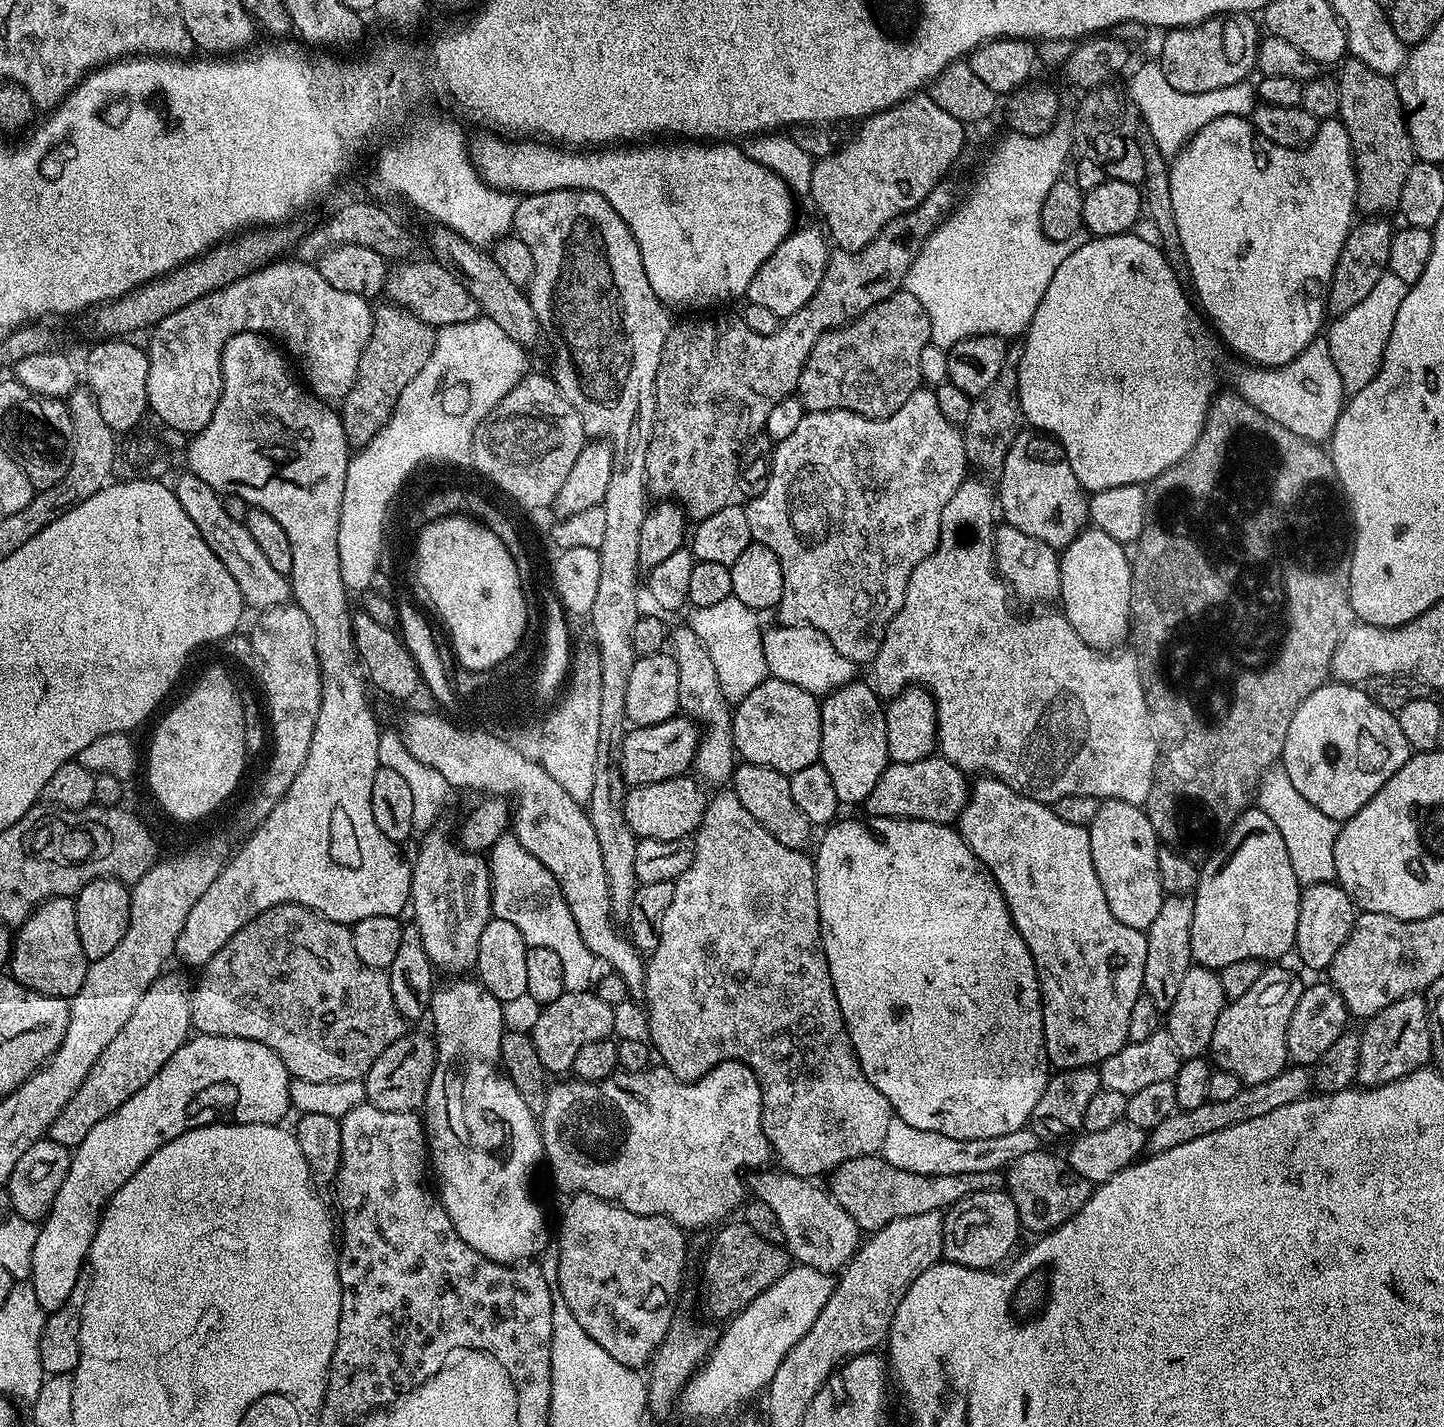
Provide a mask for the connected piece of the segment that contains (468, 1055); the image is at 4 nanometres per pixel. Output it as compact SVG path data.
M456 978L453 980L456 980L453 984L448 984L445 988L437 987L432 993L430 1020L436 1023L436 1032L434 1031L436 1065L434 1066L434 1074L430 1078L428 1097L424 1099L423 1106L423 1111L428 1112L428 1120L426 1116L426 1143L430 1153L430 1164L434 1169L435 1183L436 1180L440 1183L440 1188L438 1187L440 1203L444 1205L450 1222L454 1222L454 1230L458 1230L462 1242L466 1242L474 1250L478 1250L478 1254L499 1264L528 1262L536 1258L536 1255L548 1244L548 1224L544 1221L544 1212L536 1205L536 1200L532 1197L531 1190L528 1189L528 1183L532 1180L532 1171L535 1170L539 1160L541 1163L544 1156L544 1143L540 1137L538 1116L537 1113L530 1110L530 1106L526 1106L526 1102L522 1102L522 1094L518 1094L515 1083L507 1075L500 1076L500 1072L502 1073L500 1047L506 1031L506 1025L504 1025L505 1005L498 998L494 998L494 994L490 994L490 990L486 990L479 979Z

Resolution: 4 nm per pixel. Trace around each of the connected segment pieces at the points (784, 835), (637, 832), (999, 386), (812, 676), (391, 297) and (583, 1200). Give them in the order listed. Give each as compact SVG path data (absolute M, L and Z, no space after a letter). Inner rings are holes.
M740 762L732 773L730 788L735 792L741 806L750 810L750 814L754 814L754 822L770 830L770 834L774 834L774 838L778 838L782 846L790 846L797 850L807 849L814 825L808 821L806 814L802 814L802 810L798 810L794 797L790 794L790 782L784 773L770 770L770 766Z
M688 774L675 776L662 782L650 782L629 787L624 797L626 822L630 822L632 833L638 838L682 840L691 837L699 828L704 812L708 808L709 797L704 796L703 790L705 791Z
M1016 338L1008 344L1008 353L1004 359L1002 370L998 370L998 378L986 386L981 396L975 397L970 410L970 418L962 426L964 445L969 465L981 468L984 472L999 474L1004 471L1006 454L1022 430L1022 413L1018 398L1018 370L1024 353L1023 339Z
M777 623L776 628L764 632L762 650L766 654L768 676L782 682L794 682L794 686L802 686L817 698L823 698L829 692L844 684L851 684L857 679L858 665L850 658L845 658L822 634L822 630L814 630L805 624Z
M432 258L416 259L397 263L391 269L386 285L386 296L391 303L413 312L418 318L422 318L422 322L433 326L470 322L481 315L478 302L472 297L470 290L464 288L464 284L451 267Z
M585 1192L573 1195L560 1220L560 1257L556 1260L559 1295L570 1306L578 1326L628 1368L637 1370L655 1357L656 1350L674 1323L676 1299L684 1280L685 1229L665 1216L643 1216Z

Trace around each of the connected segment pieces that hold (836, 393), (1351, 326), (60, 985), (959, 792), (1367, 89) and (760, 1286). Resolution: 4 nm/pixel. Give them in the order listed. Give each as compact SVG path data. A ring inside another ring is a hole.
M907 290L896 292L890 298L878 302L870 311L862 313L856 320L821 334L810 350L810 358L800 375L798 398L808 412L846 410L871 420L885 420L892 416L921 387L918 365L922 350L930 343L930 318L922 310L922 302Z
M1386 271L1370 289L1370 294L1366 294L1366 298L1358 302L1358 306L1339 313L1333 319L1336 321L1327 325L1326 339L1330 358L1334 358L1338 374L1342 374L1345 393L1362 390L1362 386L1366 386L1366 382L1370 382L1378 374L1386 342L1390 342L1390 330L1394 330L1394 318L1398 318L1398 309L1402 307L1402 298L1406 298L1409 287L1409 284L1402 282L1402 278Z
M54 896L37 906L19 925L10 957L10 975L31 992L71 998L78 994L88 973L89 963L82 950L82 942L78 942L75 899L71 896Z
M933 754L918 762L889 763L882 778L878 778L878 786L874 786L865 798L862 808L874 816L895 816L952 826L959 821L969 795L970 780L966 773L945 756Z
M1348 58L1339 65L1338 71L1340 71L1338 119L1346 126L1346 134L1350 134L1352 143L1352 160L1356 164L1356 207L1364 214L1388 214L1384 212L1390 211L1391 208L1392 211L1399 209L1406 174L1410 174L1412 165L1418 160L1412 150L1412 139L1408 133L1404 107L1400 104L1393 77L1378 74L1378 70L1370 70L1366 62Z
M746 1223L727 1224L715 1229L716 1237L700 1268L700 1280L704 1283L704 1304L709 1314L721 1322L727 1321L750 1302L754 1302L762 1290L774 1286L774 1282L785 1276L790 1267L789 1253L781 1245L763 1240Z

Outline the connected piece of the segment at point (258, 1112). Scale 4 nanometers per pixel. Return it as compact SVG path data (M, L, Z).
M193 1035L183 1046L146 1082L142 1090L138 1090L114 1114L102 1118L86 1138L72 1152L72 1165L66 1174L66 1182L62 1182L62 1190L54 1198L48 1215L39 1225L39 1234L34 1245L33 1266L30 1282L34 1286L34 1294L38 1294L38 1302L45 1313L58 1310L70 1298L70 1290L74 1290L74 1282L78 1282L78 1274L86 1267L88 1251L100 1224L100 1218L108 1206L109 1200L119 1188L166 1142L178 1138L195 1128L217 1122L234 1124L280 1124L283 1116L290 1112L289 1077L282 1058L270 1046L262 1046L262 1042L254 1042L246 1038L233 1036L201 1036Z

